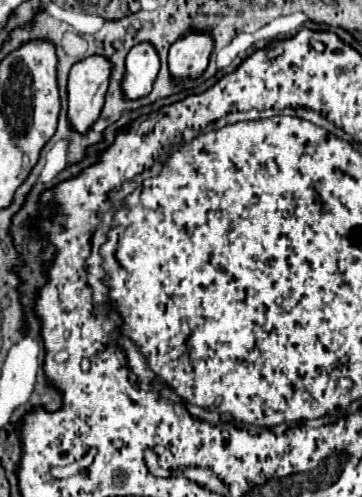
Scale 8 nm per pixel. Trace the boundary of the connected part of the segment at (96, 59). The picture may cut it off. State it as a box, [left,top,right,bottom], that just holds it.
[69,54,113,132]

